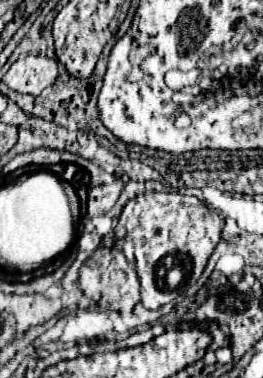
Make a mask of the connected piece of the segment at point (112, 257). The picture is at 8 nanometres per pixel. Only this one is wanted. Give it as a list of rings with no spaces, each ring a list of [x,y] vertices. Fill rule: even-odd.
[[[98,248],[88,262],[82,264],[80,268],[80,288],[82,292],[98,302],[106,310],[116,310],[120,314],[132,312],[132,308],[140,302],[140,282],[136,270],[126,262],[124,254],[116,248]]]

